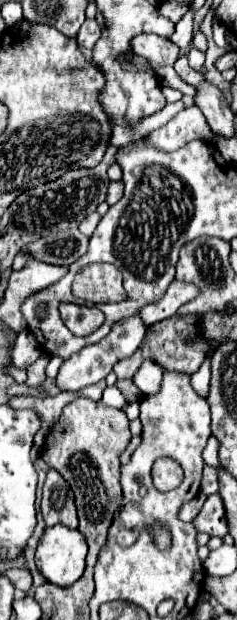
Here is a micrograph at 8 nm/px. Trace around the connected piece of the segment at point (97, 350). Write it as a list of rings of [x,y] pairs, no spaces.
[[[128,316],[128,318],[122,318],[118,320],[110,334],[104,336],[100,342],[96,344],[90,344],[90,346],[84,346],[80,352],[72,354],[60,368],[58,376],[56,376],[56,384],[62,388],[62,390],[80,390],[88,384],[96,384],[100,380],[104,380],[116,362],[132,356],[136,352],[136,348],[142,344],[144,340],[144,334],[146,334],[146,326],[144,322],[140,322],[140,316]]]

